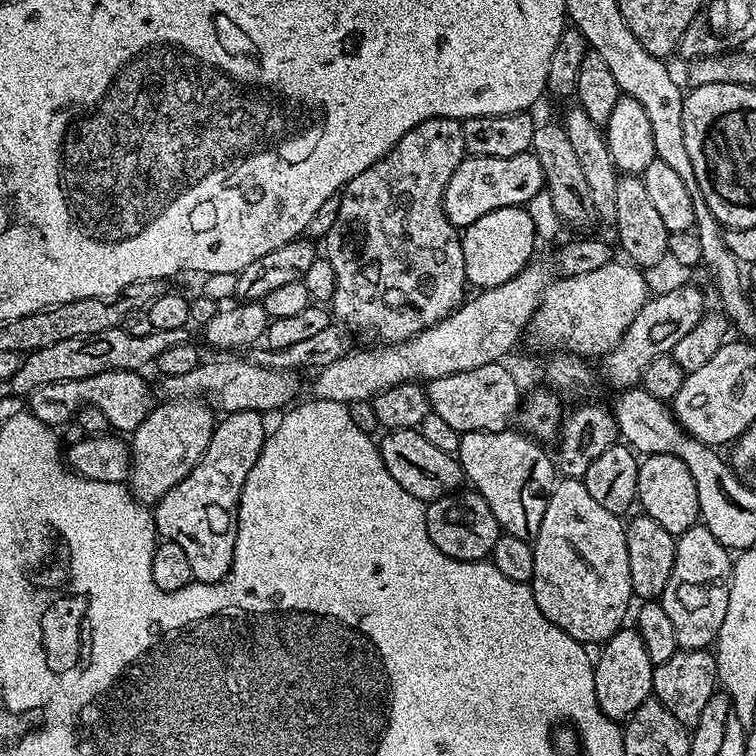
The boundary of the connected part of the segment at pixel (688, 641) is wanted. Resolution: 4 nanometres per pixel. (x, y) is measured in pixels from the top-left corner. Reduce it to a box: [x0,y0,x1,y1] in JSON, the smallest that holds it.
[658,522,733,649]

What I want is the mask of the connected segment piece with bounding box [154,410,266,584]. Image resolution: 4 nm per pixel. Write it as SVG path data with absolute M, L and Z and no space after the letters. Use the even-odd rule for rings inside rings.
M250 410L227 413L217 423L210 446L206 446L206 454L202 454L198 466L154 505L157 533L186 550L192 579L197 584L217 584L232 569L240 495L246 474L254 470L254 462L262 454L266 439L264 420L261 413Z

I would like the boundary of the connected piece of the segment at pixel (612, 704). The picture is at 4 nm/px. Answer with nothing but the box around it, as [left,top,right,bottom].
[594,626,654,722]

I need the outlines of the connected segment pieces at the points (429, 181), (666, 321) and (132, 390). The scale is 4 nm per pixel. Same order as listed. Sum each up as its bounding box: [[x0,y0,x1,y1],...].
[[322,116,466,342],[602,288,705,390],[26,370,154,434]]

